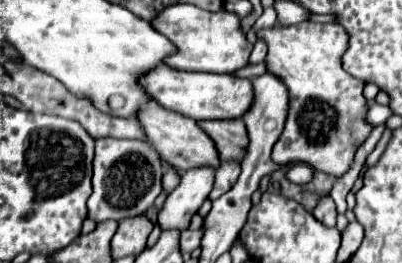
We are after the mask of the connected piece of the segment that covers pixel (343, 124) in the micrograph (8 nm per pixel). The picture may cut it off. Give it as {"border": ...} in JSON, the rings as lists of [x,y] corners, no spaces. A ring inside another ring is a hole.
{"border":[[[305,21],[299,25],[291,25],[291,27],[279,27],[279,23],[275,23],[271,29],[263,29],[257,33],[259,37],[263,37],[267,41],[269,53],[267,53],[267,71],[275,73],[277,77],[283,79],[283,83],[289,87],[289,117],[285,123],[285,129],[279,137],[279,141],[275,143],[273,149],[273,161],[277,161],[279,165],[291,165],[291,163],[307,163],[317,171],[329,173],[329,175],[343,175],[349,171],[349,167],[353,165],[355,153],[357,149],[365,143],[365,139],[371,133],[371,125],[367,121],[367,99],[363,95],[363,87],[365,83],[351,77],[343,65],[341,65],[341,57],[349,45],[349,37],[347,31],[339,25],[339,23],[313,23],[313,21]]]}

